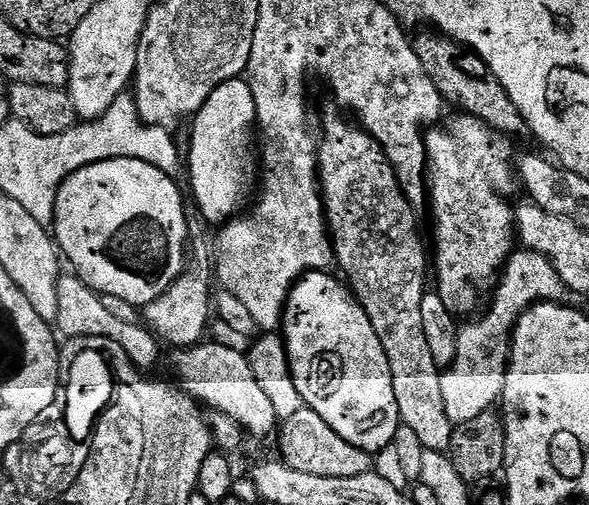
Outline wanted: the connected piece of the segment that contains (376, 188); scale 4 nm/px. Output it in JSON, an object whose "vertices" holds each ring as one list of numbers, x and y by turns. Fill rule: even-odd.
{"vertices":[[339,115,329,116,323,123,323,139,321,135,317,143,319,189,331,246,335,251,335,263,347,274,346,282,365,309,369,321,373,321,377,337,381,337,381,345,385,349,385,357,389,357,389,369,393,373,393,394,397,397,401,423,413,429,414,436,421,441,425,451,447,453,451,449,455,427,449,417,445,417,445,401,441,401,441,369,434,364,421,325,421,303,427,287,427,275,429,279,429,255,419,244,411,203,403,196,378,141,348,119]]}

